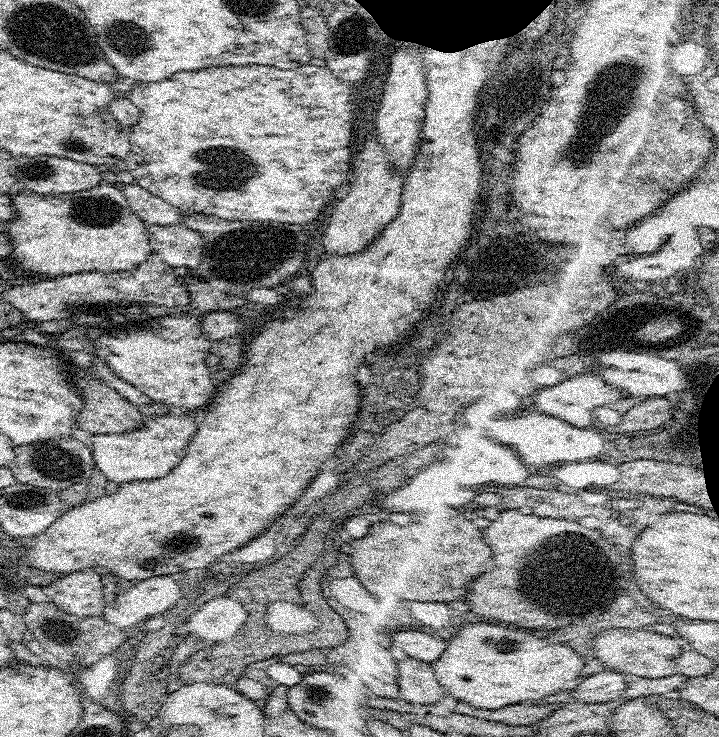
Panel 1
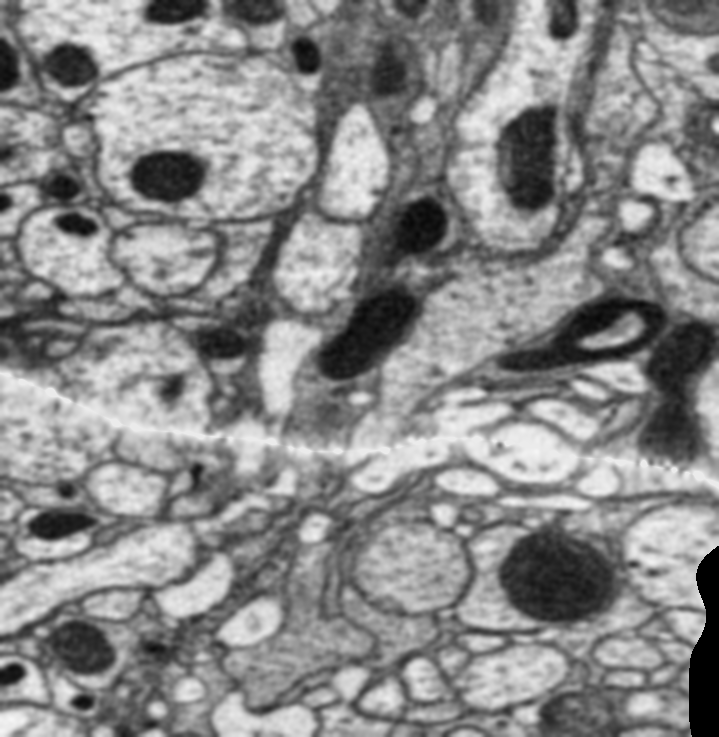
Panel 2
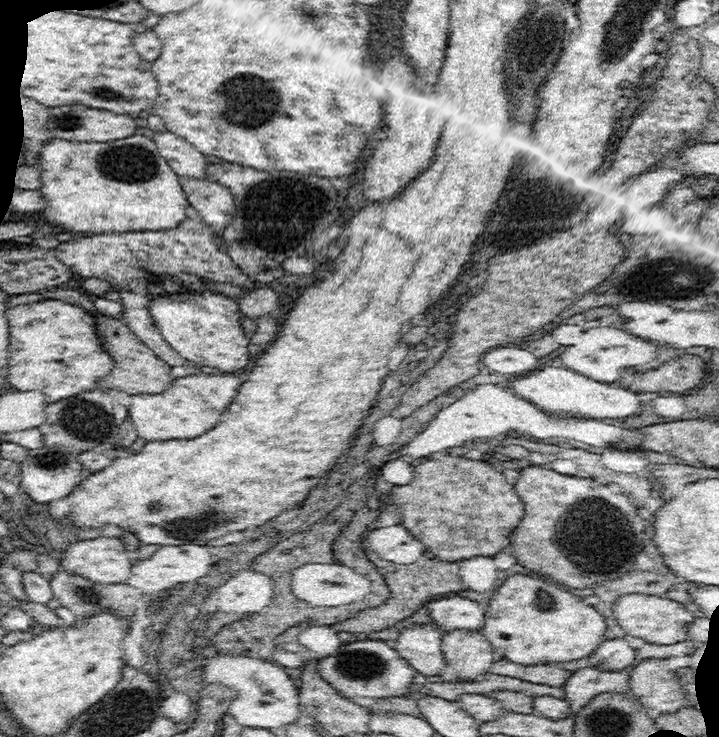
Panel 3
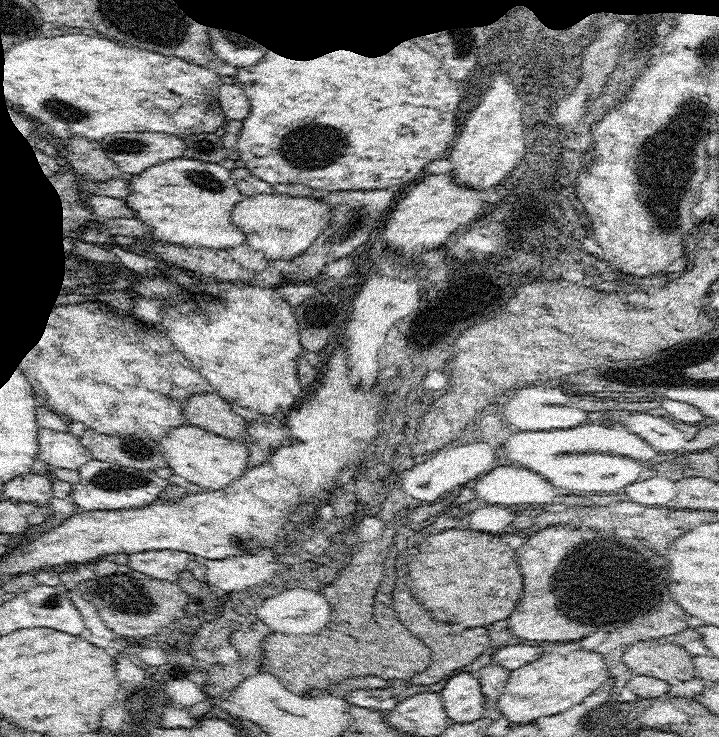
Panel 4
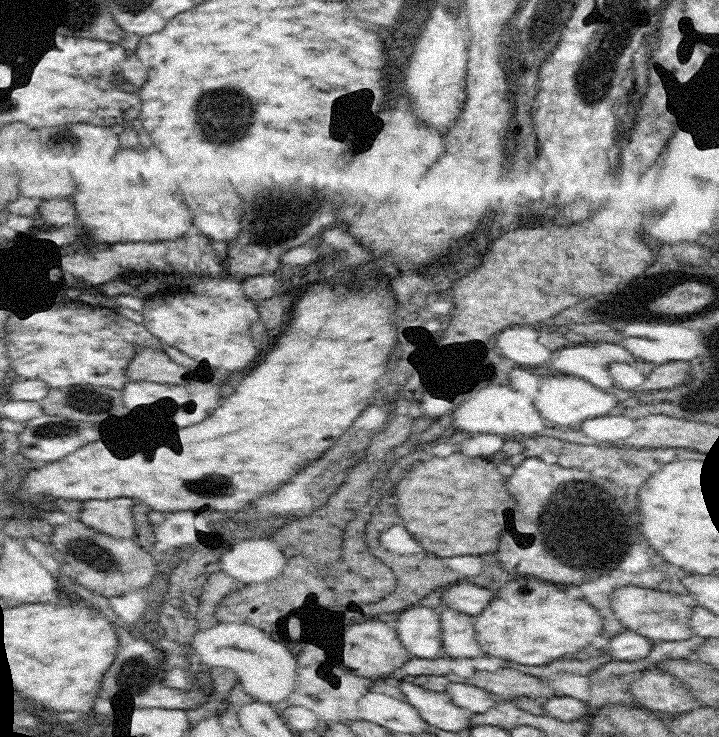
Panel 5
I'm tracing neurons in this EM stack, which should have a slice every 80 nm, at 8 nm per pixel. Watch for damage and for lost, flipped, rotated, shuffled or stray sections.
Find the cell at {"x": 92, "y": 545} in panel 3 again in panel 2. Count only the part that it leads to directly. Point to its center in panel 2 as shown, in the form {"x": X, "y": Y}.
{"x": 112, "y": 605}

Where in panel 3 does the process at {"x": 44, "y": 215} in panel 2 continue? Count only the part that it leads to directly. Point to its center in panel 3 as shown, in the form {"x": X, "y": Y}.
{"x": 87, "y": 186}

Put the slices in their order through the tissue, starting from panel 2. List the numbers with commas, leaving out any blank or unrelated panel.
2, 4, 5, 1, 3

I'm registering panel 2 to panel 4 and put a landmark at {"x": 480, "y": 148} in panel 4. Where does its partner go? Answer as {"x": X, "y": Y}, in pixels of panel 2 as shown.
{"x": 350, "y": 164}

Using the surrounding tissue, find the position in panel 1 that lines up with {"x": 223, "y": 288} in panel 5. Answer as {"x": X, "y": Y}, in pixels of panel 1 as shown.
{"x": 182, "y": 317}

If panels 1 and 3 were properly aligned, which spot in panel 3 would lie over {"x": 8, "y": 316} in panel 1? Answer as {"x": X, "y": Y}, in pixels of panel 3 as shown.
{"x": 57, "y": 270}

